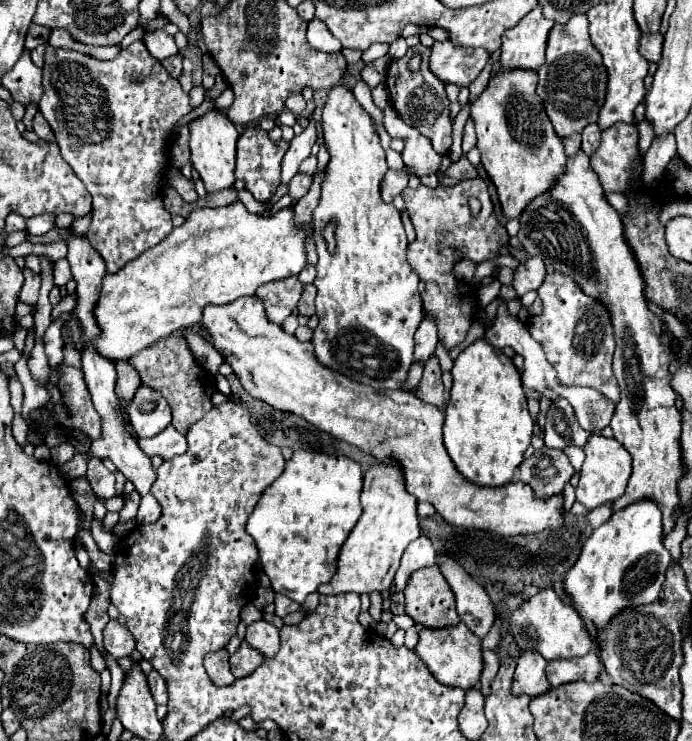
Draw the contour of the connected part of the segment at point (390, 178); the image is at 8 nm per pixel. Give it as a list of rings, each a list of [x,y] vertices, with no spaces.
[[[388,169],[386,177],[384,177],[384,183],[382,183],[382,199],[386,203],[392,203],[396,195],[402,193],[402,189],[406,189],[408,185],[408,173],[406,169],[402,171],[394,171],[394,169]]]

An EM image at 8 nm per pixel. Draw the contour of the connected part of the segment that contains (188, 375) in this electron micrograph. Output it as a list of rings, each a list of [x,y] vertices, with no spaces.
[[[184,329],[174,331],[168,339],[164,339],[162,343],[156,343],[156,347],[150,347],[148,351],[134,355],[130,359],[130,365],[138,371],[142,385],[158,391],[168,401],[168,405],[172,407],[172,415],[174,415],[172,425],[182,435],[186,435],[188,427],[200,421],[214,407],[212,395],[216,393],[216,379],[196,361],[184,337]]]

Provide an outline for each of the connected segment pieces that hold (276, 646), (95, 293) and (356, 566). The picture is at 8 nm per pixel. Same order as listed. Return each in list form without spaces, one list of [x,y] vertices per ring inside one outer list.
[[[266,619],[248,625],[246,641],[264,657],[274,657],[280,651],[280,631]]]
[[[52,229],[50,233],[42,236],[27,236],[27,241],[31,243],[51,243],[56,241],[66,241],[68,243],[68,263],[72,267],[72,277],[76,279],[78,287],[76,287],[76,295],[78,295],[78,303],[74,307],[78,319],[82,321],[84,327],[84,335],[88,333],[88,339],[92,339],[92,335],[96,335],[96,321],[92,319],[92,307],[96,305],[96,299],[100,297],[100,287],[102,287],[102,277],[106,275],[106,263],[102,259],[102,255],[90,245],[86,235],[78,235],[72,229]]]
[[[386,459],[370,465],[364,473],[362,489],[362,517],[350,531],[346,543],[342,545],[338,557],[338,571],[328,585],[320,585],[318,593],[338,595],[338,593],[372,593],[390,589],[394,573],[400,565],[402,553],[408,543],[420,537],[420,521],[416,511],[418,501],[406,491],[404,469],[398,461]]]

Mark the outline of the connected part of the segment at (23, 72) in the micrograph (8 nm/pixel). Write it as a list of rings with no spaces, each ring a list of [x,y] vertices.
[[[24,51],[12,71],[6,71],[2,77],[2,85],[12,93],[14,101],[28,105],[32,101],[40,101],[42,95],[42,69],[34,67],[30,59],[30,51]]]

